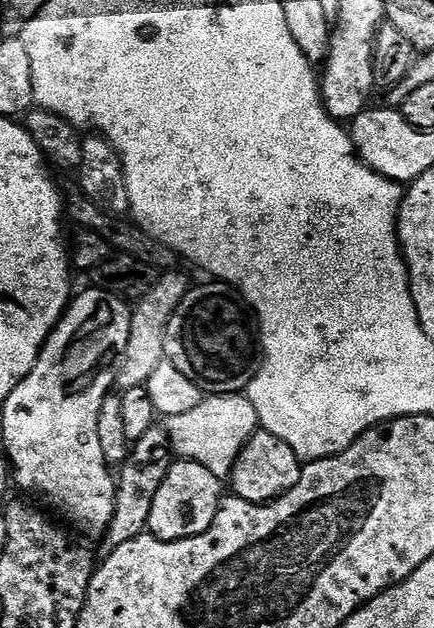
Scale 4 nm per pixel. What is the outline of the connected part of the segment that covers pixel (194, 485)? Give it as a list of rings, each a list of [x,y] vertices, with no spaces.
[[[177,461],[169,472],[160,476],[153,500],[149,503],[147,520],[148,534],[154,539],[164,539],[173,543],[177,539],[190,539],[203,533],[213,524],[213,518],[219,506],[217,495],[219,480],[203,465],[192,461]]]

